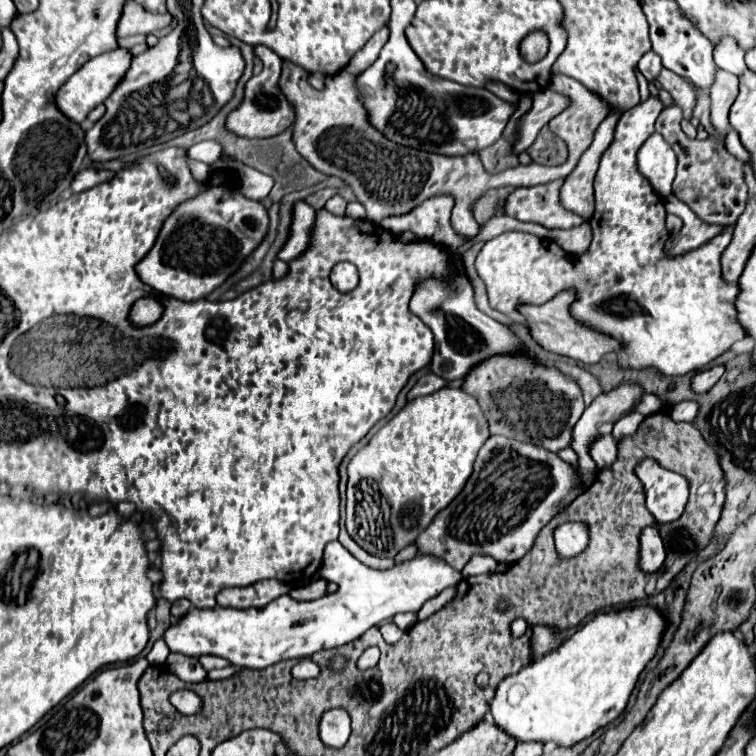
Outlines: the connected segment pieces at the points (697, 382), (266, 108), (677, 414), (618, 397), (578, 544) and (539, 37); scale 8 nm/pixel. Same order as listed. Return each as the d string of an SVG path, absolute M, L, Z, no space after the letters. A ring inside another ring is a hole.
M721 364L721 366L713 366L713 368L709 368L709 370L697 373L691 381L693 392L697 394L707 392L723 374L725 374L725 366L723 366L723 364Z
M259 44L255 46L255 54L261 56L263 60L263 72L259 76L253 76L247 86L245 86L245 100L241 102L241 106L237 110L233 110L227 118L227 128L239 136L247 136L247 138L269 138L269 136L277 136L283 130L287 130L289 126L293 126L295 120L295 108L293 104L285 98L285 94L279 88L279 58L277 54L271 52L271 48Z
M689 400L689 402L679 402L679 404L675 404L675 406L671 408L671 418L673 418L675 422L693 422L697 410L699 410L699 404L693 402L693 400Z
M623 384L621 388L617 388L617 390L611 390L609 394L601 394L601 396L597 396L597 398L593 400L593 404L591 404L589 408L585 408L583 416L581 416L581 418L579 418L579 422L575 424L572 434L573 439L570 447L578 455L578 466L581 470L581 476L583 476L587 487L590 487L593 483L597 471L596 464L589 454L590 444L598 436L611 433L613 424L615 424L615 422L617 422L621 416L629 414L631 406L637 402L637 398L641 398L641 394L643 394L643 392L641 392L641 388L637 388L637 386L633 386L633 384Z
M570 522L561 524L554 531L555 550L559 558L579 556L589 544L589 530L585 523Z
M533 30L521 42L521 56L525 56L527 62L537 62L539 58L545 56L547 44L549 44L547 36L543 36L541 30Z

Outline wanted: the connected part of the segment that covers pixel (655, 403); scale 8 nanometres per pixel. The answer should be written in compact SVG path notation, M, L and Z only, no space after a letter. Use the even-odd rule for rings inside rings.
M643 394L641 401L635 406L634 410L641 414L651 414L651 412L657 412L661 408L665 408L665 404L657 396Z

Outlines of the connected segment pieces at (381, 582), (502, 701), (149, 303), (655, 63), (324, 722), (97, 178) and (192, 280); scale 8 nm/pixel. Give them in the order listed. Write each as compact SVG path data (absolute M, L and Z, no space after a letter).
M335 540L325 546L319 574L335 582L338 590L313 602L297 602L283 594L265 608L233 610L217 606L215 610L193 608L175 626L165 632L169 650L199 658L213 654L229 660L235 668L267 668L281 660L309 658L319 650L339 648L365 634L369 628L393 618L399 612L417 612L425 600L437 596L441 590L461 582L461 572L435 556L419 556L389 570L375 570L355 560Z
M649 606L597 614L561 646L497 686L491 702L495 724L515 740L553 742L559 748L589 738L623 712L637 676L655 656L663 628L665 618Z
M145 296L145 298L139 298L133 308L131 308L131 314L129 314L129 320L133 320L135 326L151 326L155 324L157 320L161 320L165 312L165 306L153 298L153 296Z
M649 50L649 52L639 60L639 70L641 70L641 74L643 74L649 82L653 82L653 80L657 78L657 74L661 72L661 68L663 68L663 64L661 64L659 56L657 56L653 50Z
M335 708L329 710L321 716L321 724L319 724L319 736L327 746L343 746L351 734L351 718L347 714L347 710L343 708Z
M83 168L77 172L77 176L73 178L71 182L71 190L73 192L83 192L83 190L89 190L93 188L95 184L101 184L105 180L113 178L113 172L107 172L107 170L95 170L95 168Z
M221 186L211 188L209 192L201 192L199 198L181 204L181 208L177 208L173 216L165 220L157 244L151 248L149 256L145 256L141 264L137 264L137 274L145 284L149 284L151 288L155 288L165 296L173 296L185 302L201 300L241 268L241 264L251 256L251 252L265 240L267 232L269 232L269 214L261 202L253 202L243 194L239 194L237 190L227 190Z

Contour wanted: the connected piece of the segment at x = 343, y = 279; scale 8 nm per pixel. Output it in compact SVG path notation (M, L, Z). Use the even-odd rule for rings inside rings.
M351 262L335 264L329 276L331 283L341 292L351 292L359 284L357 268Z

